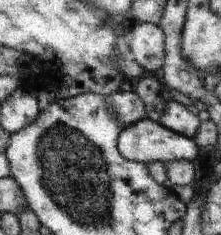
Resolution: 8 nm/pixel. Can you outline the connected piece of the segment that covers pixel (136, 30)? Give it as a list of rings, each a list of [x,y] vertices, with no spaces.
[[[134,22],[126,37],[131,58],[144,67],[150,75],[161,71],[165,63],[165,33],[157,24]]]

